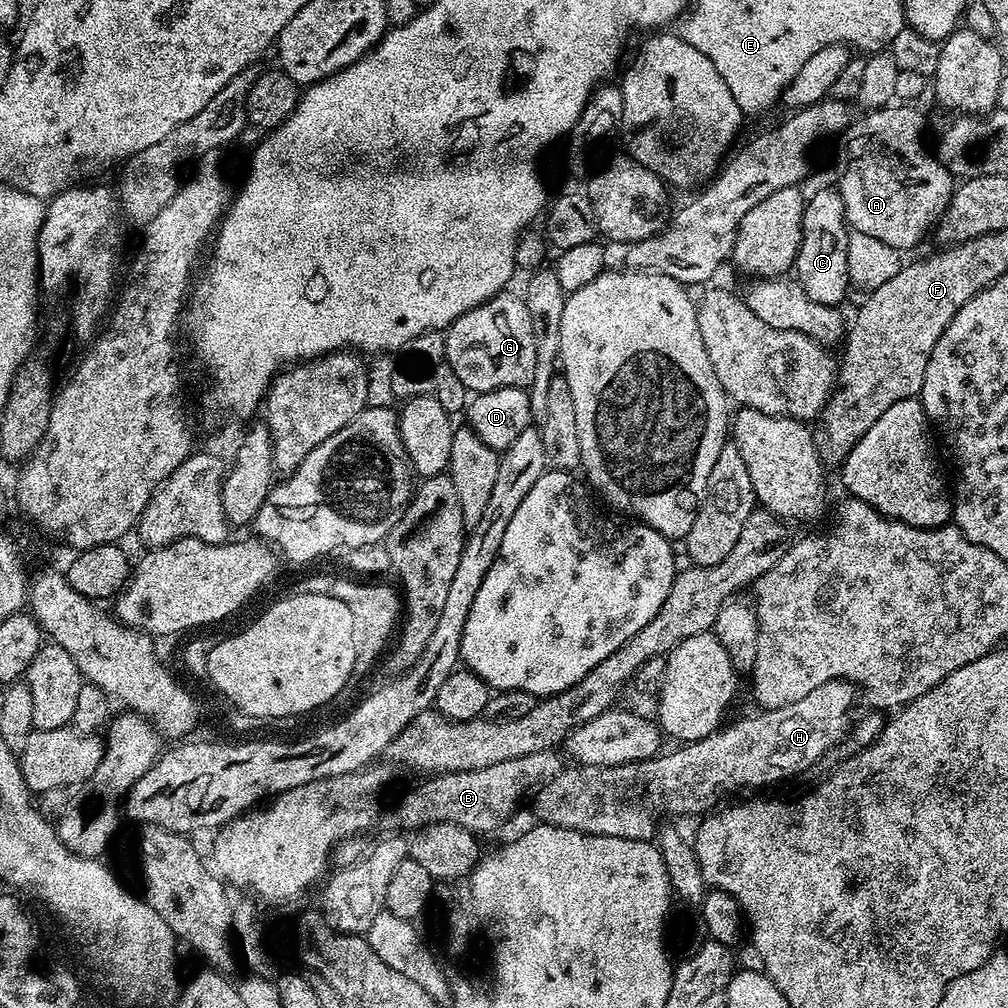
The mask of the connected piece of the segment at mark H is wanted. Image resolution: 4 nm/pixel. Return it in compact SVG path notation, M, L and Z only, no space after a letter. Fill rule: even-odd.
M831 680L818 686L818 690L810 690L806 698L798 698L798 702L790 706L757 711L757 716L744 716L741 720L734 721L729 728L721 727L706 738L676 746L673 752L665 751L653 759L642 760L639 764L618 764L605 768L593 764L565 767L555 778L535 789L531 797L532 812L541 824L553 824L591 836L651 841L652 831L656 828L656 820L652 816L699 817L701 814L711 813L723 796L728 796L739 788L764 788L767 784L788 780L791 776L814 767L827 754L828 748L847 737L854 720L852 707L856 704L856 696L858 700L855 684L848 680Z

